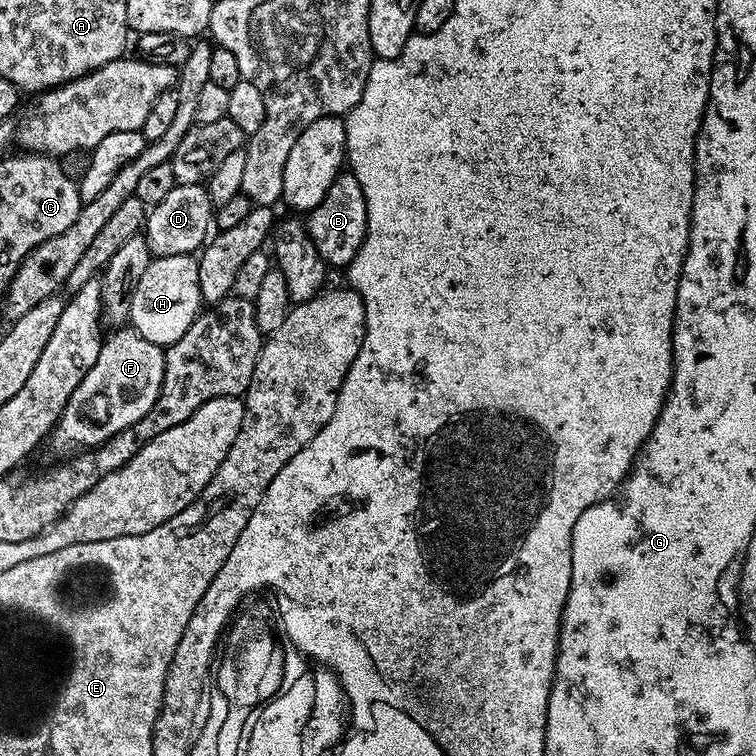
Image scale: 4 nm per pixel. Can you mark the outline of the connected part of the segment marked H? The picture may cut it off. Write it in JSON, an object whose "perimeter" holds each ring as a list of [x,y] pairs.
{"perimeter":[[[174,254],[173,256],[157,256],[146,266],[142,278],[138,278],[138,286],[130,302],[128,319],[130,326],[146,342],[154,342],[167,346],[178,342],[186,330],[196,321],[202,311],[200,286],[198,284],[199,259],[195,255]]]}

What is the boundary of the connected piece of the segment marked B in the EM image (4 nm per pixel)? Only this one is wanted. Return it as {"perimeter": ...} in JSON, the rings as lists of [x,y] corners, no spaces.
{"perimeter":[[[344,170],[334,178],[330,190],[326,190],[326,198],[318,202],[306,216],[308,237],[314,242],[318,254],[325,265],[343,269],[358,254],[366,234],[366,198],[362,186],[358,186],[358,178]]]}

